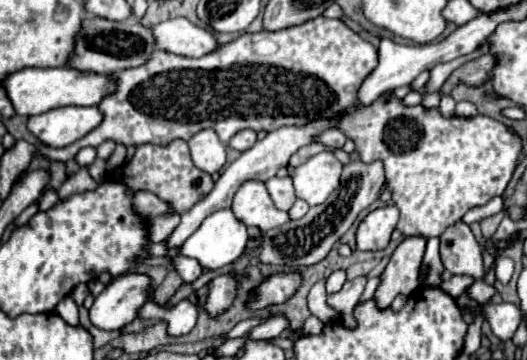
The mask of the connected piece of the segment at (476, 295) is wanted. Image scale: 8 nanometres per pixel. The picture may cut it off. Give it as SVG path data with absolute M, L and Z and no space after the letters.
M476 280L476 282L468 288L468 296L470 296L474 302L484 304L484 302L490 302L492 296L496 296L496 288L494 288L494 286L488 286L486 282Z

